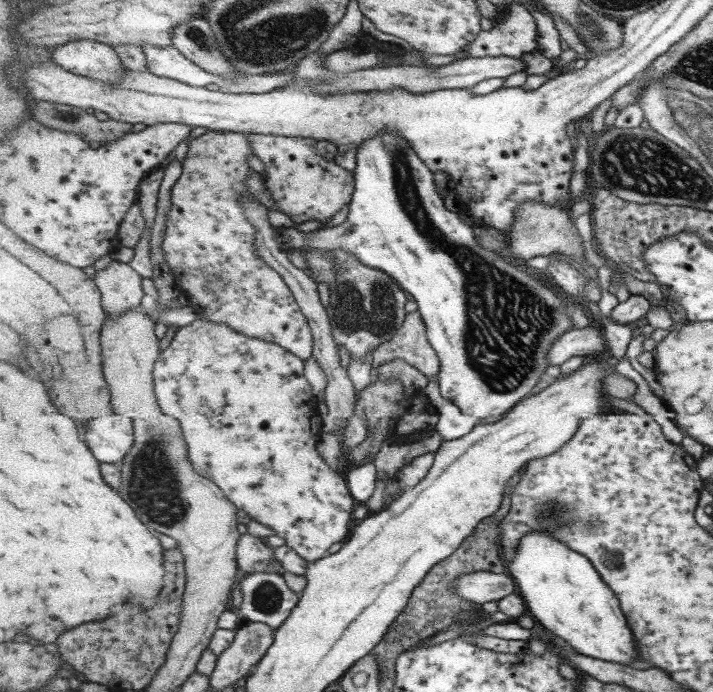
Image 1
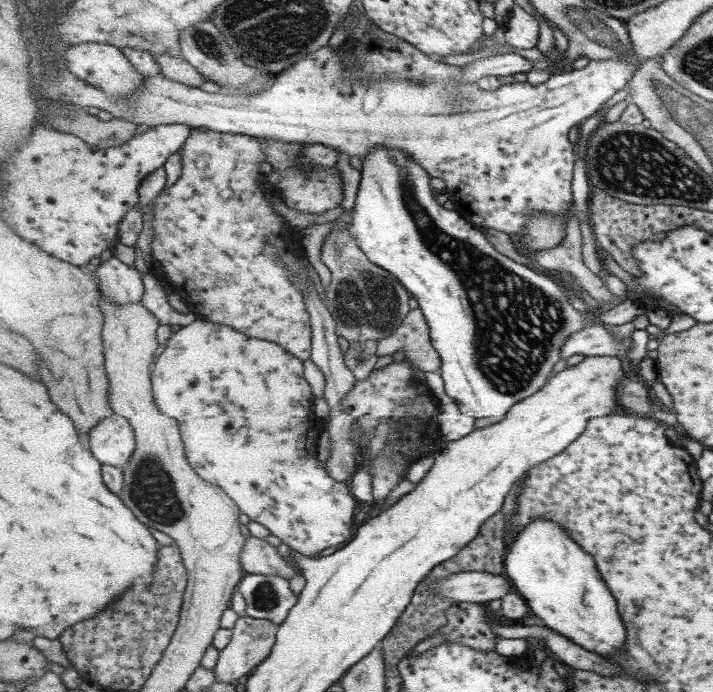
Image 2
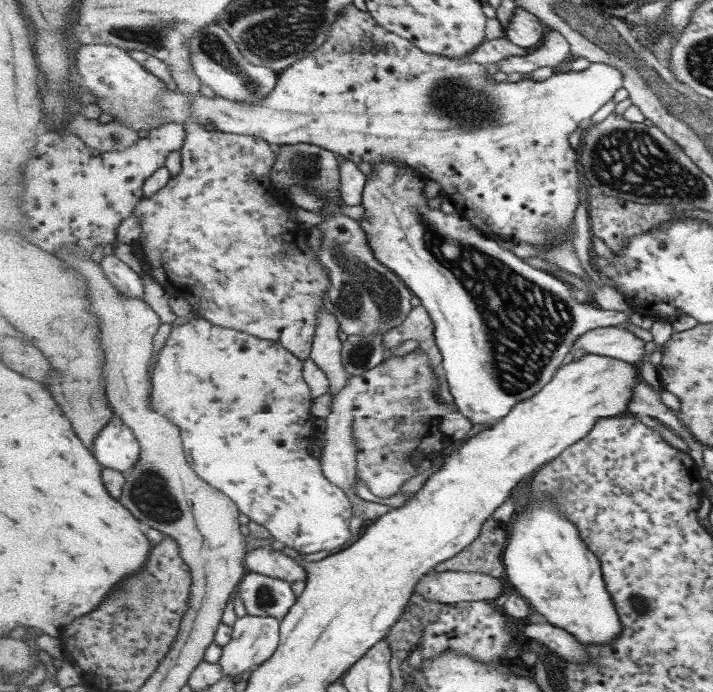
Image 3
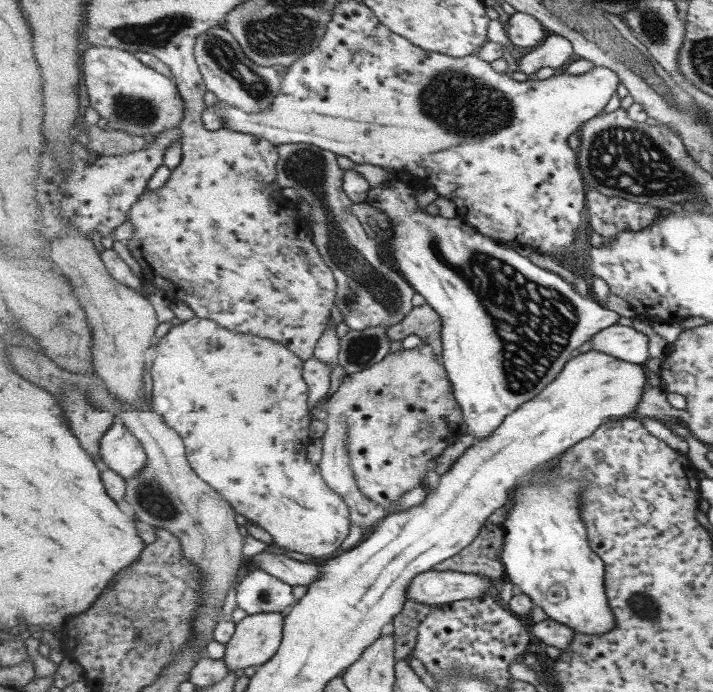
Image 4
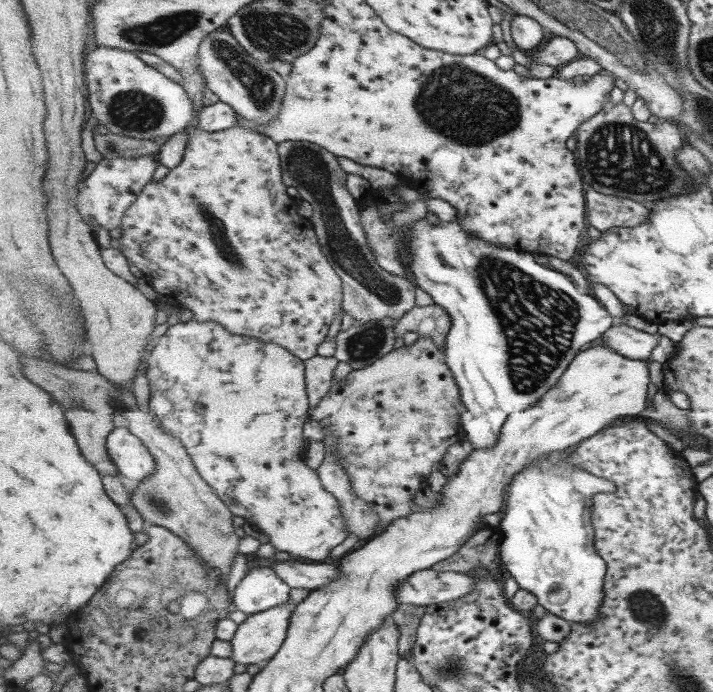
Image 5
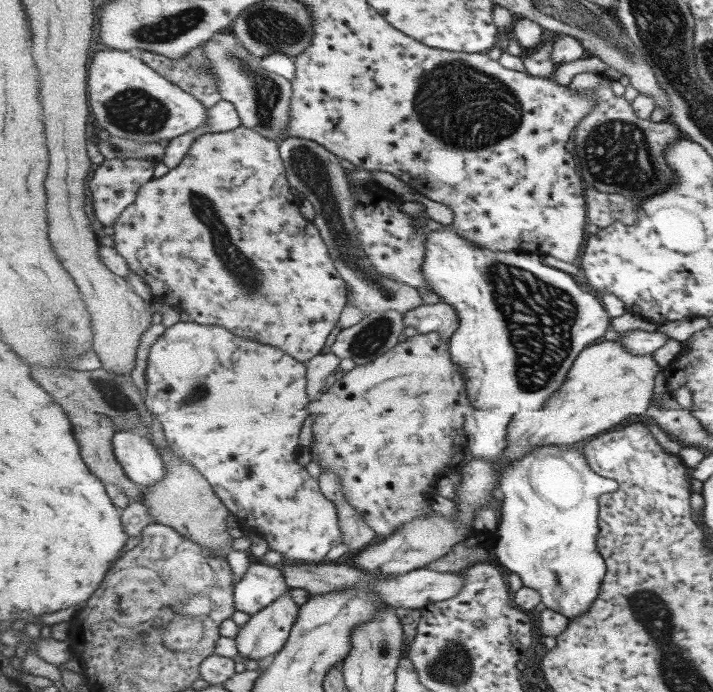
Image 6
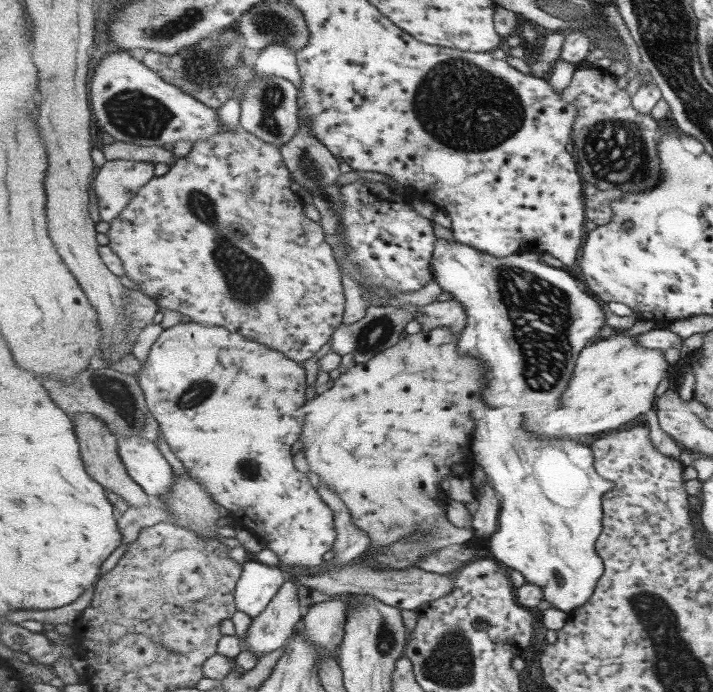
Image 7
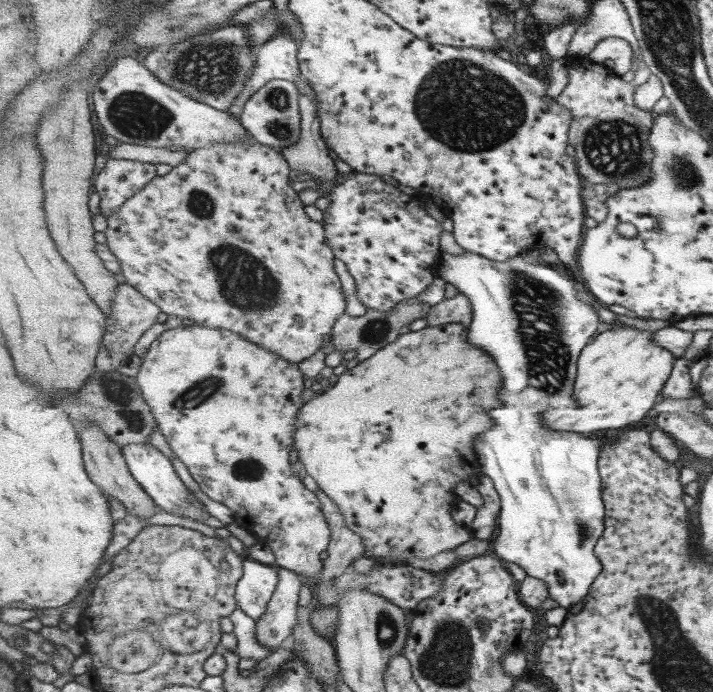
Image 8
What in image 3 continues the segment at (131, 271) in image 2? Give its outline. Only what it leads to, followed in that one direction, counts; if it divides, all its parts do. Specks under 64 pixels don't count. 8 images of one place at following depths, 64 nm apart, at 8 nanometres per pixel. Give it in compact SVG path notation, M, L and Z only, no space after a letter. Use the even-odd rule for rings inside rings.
M113 254L105 255L100 265L113 284L128 297L144 298L144 274L129 268L123 260Z

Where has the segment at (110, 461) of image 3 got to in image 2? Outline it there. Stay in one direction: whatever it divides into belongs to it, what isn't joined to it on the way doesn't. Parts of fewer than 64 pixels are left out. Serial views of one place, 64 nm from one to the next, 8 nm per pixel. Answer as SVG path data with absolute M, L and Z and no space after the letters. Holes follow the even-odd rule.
M117 413L91 429L86 442L103 465L119 468L125 468L132 461L138 447L132 423Z

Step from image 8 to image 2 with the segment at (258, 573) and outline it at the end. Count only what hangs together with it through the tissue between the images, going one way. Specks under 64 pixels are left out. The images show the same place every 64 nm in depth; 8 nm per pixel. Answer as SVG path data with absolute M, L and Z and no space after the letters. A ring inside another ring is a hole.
M248 573L238 585L250 617L269 619L281 624L297 605L299 595L293 592L288 579Z

